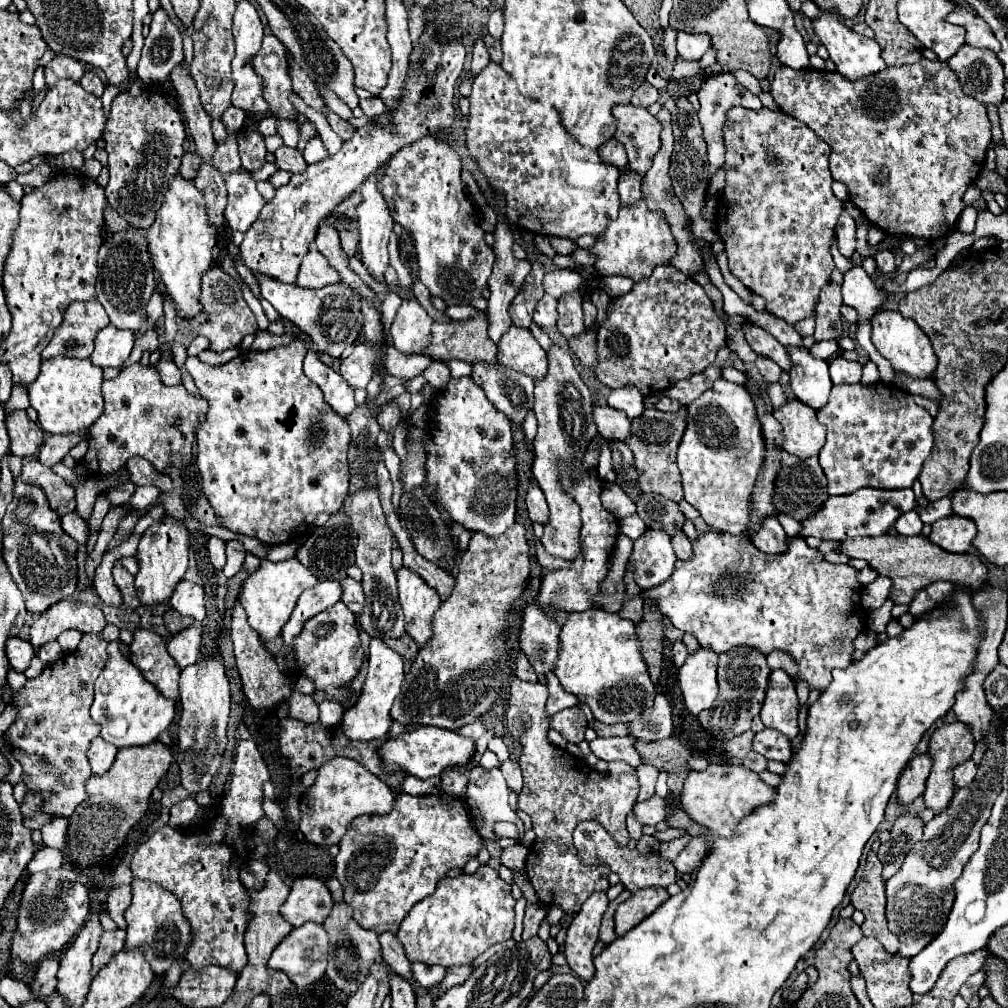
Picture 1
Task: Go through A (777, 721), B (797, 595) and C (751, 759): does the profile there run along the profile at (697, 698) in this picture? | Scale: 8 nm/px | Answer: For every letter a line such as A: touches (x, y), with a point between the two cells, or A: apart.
A: apart
B: touches (710, 649)
C: apart

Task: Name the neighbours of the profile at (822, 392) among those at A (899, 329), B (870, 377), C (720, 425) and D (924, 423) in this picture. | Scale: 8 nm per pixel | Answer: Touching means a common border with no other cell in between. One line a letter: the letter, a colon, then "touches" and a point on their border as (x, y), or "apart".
A: apart
B: apart
C: apart
D: touches (828, 399)

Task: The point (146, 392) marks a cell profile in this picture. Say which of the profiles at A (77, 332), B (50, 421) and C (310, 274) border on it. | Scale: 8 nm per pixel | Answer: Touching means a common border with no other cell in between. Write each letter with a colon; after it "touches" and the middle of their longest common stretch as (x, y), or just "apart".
A: apart
B: touches (103, 405)
C: apart

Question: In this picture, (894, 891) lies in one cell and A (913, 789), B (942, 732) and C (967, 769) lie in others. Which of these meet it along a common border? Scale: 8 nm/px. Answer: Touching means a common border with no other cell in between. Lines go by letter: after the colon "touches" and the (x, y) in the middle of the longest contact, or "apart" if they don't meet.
A: apart
B: touches (948, 803)
C: touches (971, 781)

